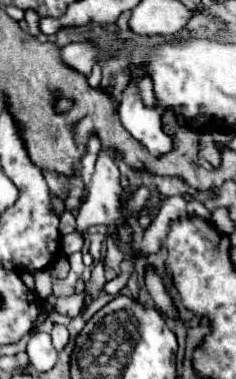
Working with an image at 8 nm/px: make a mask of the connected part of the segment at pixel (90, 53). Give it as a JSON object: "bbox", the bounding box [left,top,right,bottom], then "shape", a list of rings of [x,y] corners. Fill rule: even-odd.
{"bbox":[61,41,99,75],"shape":[[[83,41],[83,43],[69,43],[69,45],[65,45],[63,51],[61,51],[61,57],[75,71],[79,71],[83,75],[89,75],[91,67],[97,61],[97,53],[99,53],[99,49],[97,49],[95,43]]]}

